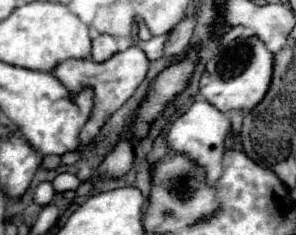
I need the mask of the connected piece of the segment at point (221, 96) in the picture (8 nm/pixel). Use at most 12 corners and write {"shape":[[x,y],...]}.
{"shape":[[259,37],[235,39],[207,63],[201,95],[227,113],[253,109],[275,55]]}

